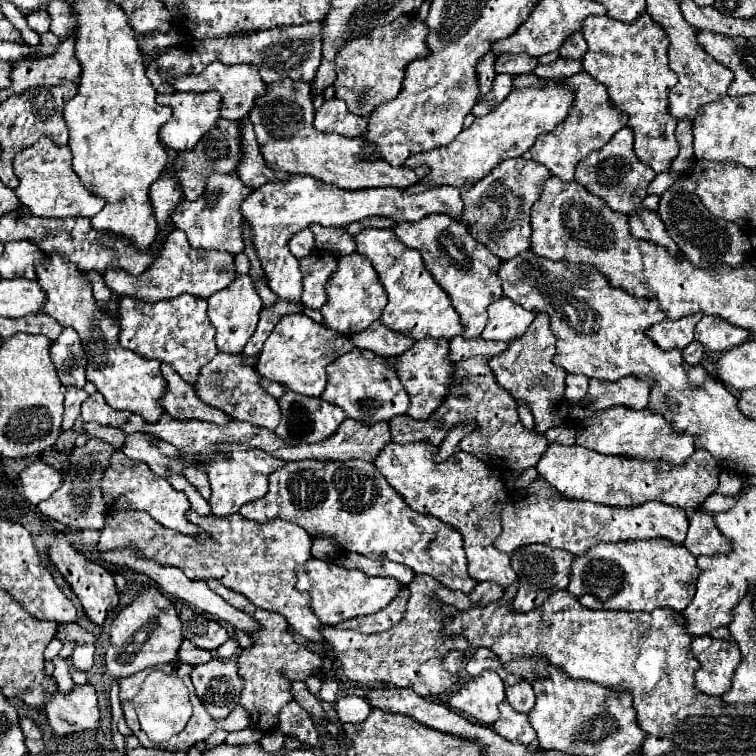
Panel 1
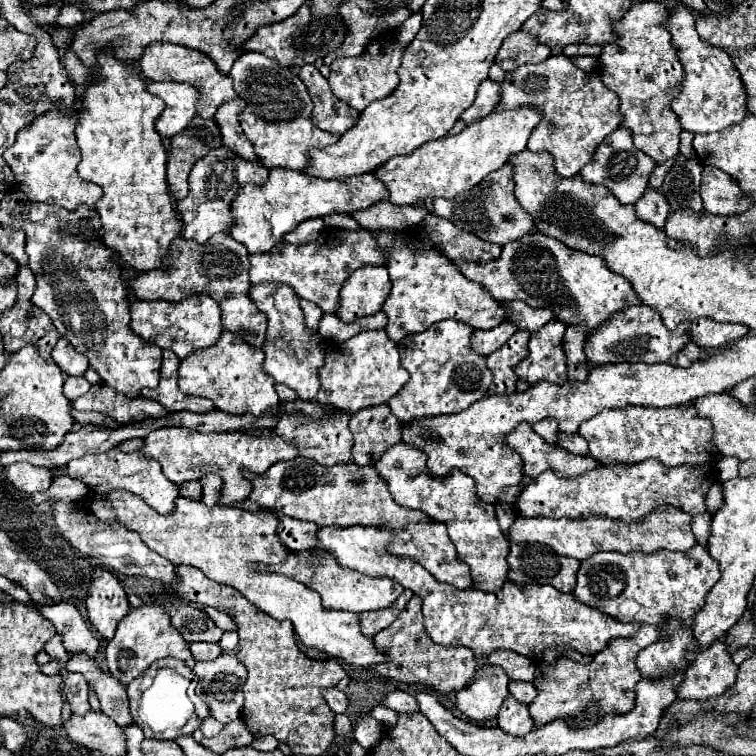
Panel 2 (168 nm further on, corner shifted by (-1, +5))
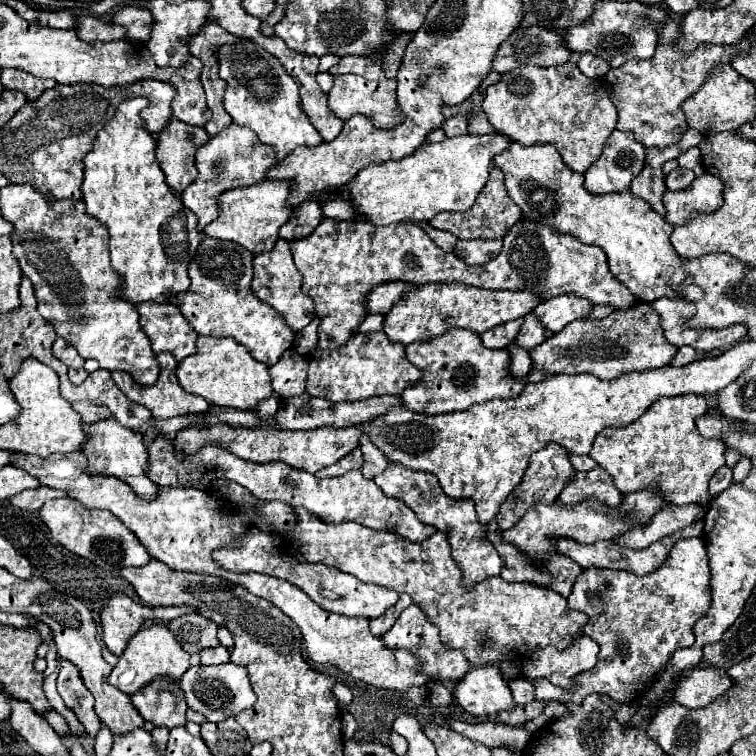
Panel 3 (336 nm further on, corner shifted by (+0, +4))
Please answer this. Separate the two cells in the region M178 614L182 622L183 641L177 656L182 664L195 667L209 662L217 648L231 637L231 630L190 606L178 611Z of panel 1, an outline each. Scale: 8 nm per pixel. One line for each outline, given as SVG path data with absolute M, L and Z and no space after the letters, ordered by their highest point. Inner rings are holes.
M190 606L178 611L178 614L182 622L183 639L195 644L195 647L215 652L231 637L231 630L227 630L219 622L203 616L203 613Z
M183 639L177 656L178 661L182 662L182 664L190 664L191 667L195 667L209 662L209 660L213 659L215 654L212 651L195 647L195 644L191 643L189 640Z

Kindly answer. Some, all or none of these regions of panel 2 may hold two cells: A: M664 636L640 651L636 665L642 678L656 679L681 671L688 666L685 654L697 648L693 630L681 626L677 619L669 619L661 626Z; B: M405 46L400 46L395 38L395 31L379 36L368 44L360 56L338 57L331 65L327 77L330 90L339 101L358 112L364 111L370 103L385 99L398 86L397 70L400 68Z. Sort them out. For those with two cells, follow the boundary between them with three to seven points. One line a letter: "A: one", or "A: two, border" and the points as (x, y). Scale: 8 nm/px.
A: one
B: one

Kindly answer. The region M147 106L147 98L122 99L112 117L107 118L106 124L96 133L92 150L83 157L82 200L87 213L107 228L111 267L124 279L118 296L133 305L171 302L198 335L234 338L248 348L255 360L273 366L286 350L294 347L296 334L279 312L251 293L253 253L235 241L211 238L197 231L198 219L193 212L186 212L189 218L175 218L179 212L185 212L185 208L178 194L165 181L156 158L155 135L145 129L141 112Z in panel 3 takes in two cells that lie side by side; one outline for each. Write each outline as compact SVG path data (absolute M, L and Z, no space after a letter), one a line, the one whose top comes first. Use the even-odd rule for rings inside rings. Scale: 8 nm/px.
M147 98L122 99L112 117L107 118L106 124L96 133L92 150L83 157L82 200L87 213L107 228L111 267L124 279L118 296L133 305L171 302L175 300L177 293L189 289L188 264L194 258L203 237L203 234L197 231L198 219L193 212L186 212L189 218L175 218L179 212L185 212L185 208L178 194L174 193L165 181L165 175L156 158L155 135L145 129L141 112L147 106Z
M203 235L194 258L188 264L189 289L185 292L177 293L175 300L171 300L171 303L179 308L181 314L187 318L191 327L195 329L198 335L234 338L239 344L243 344L244 347L248 348L248 352L250 352L255 360L264 362L264 364L270 367L279 361L279 358L286 350L294 347L293 341L296 334L287 326L279 312L274 310L269 304L258 300L251 293L253 258L253 253L235 241Z

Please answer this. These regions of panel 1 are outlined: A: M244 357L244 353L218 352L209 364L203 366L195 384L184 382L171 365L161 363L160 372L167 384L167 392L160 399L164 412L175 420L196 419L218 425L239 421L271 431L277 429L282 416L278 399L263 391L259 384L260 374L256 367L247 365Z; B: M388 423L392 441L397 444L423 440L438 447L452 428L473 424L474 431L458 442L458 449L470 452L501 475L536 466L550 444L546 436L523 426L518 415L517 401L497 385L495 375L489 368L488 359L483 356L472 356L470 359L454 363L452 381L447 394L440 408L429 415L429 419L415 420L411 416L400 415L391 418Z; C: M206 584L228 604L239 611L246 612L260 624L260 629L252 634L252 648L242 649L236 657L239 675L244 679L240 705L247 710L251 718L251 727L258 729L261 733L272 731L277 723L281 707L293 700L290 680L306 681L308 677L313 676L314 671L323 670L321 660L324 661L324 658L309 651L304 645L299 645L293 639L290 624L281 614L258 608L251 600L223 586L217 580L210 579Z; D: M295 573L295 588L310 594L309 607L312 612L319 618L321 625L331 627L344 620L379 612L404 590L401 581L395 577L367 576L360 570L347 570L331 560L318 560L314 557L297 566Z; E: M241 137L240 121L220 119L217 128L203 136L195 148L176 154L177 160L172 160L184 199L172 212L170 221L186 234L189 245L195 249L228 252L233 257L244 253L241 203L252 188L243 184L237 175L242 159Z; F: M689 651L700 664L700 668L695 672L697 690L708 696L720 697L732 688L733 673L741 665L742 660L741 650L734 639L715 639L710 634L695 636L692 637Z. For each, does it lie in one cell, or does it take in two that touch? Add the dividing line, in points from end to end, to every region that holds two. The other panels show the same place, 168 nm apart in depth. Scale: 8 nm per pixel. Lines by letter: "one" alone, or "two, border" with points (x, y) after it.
A: two, border (194, 384), (196, 394), (204, 402), (222, 410), (232, 420)
B: one
C: one
D: one
E: two, border (236, 174), (213, 173), (206, 179), (205, 191), (203, 193), (194, 200), (184, 199)
F: one

